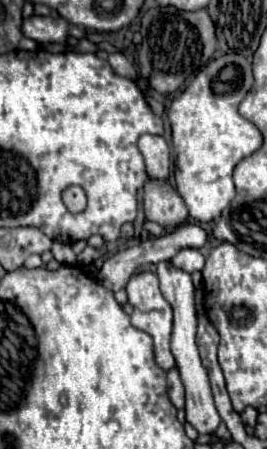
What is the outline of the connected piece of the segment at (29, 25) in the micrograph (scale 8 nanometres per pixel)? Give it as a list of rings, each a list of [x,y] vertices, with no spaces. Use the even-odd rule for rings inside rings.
[[[29,17],[23,23],[25,37],[45,45],[45,43],[67,43],[69,23],[65,19],[53,17]]]

